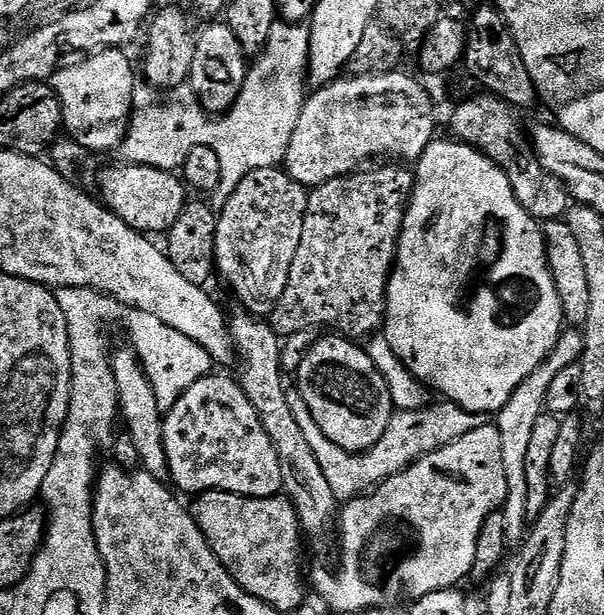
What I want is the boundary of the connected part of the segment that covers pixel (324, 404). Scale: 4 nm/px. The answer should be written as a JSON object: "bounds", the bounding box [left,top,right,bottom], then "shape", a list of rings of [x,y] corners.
{"bounds":[298,348,394,454],"shape":[[[363,348],[345,352],[342,364],[334,364],[334,373],[328,379],[316,380],[311,360],[305,359],[300,365],[298,391],[326,438],[352,454],[361,454],[374,447],[382,439],[394,414],[387,380]]]}

